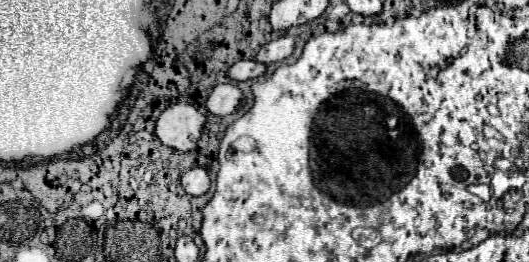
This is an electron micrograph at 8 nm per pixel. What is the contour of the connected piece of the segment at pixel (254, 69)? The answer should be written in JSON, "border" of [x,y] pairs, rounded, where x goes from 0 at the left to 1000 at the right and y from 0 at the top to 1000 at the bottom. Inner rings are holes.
{"border":[[[452,229],[429,267],[429,298],[452,313],[452,305],[471,305],[471,298],[490,298],[501,275],[501,244],[482,237],[482,229]]]}

